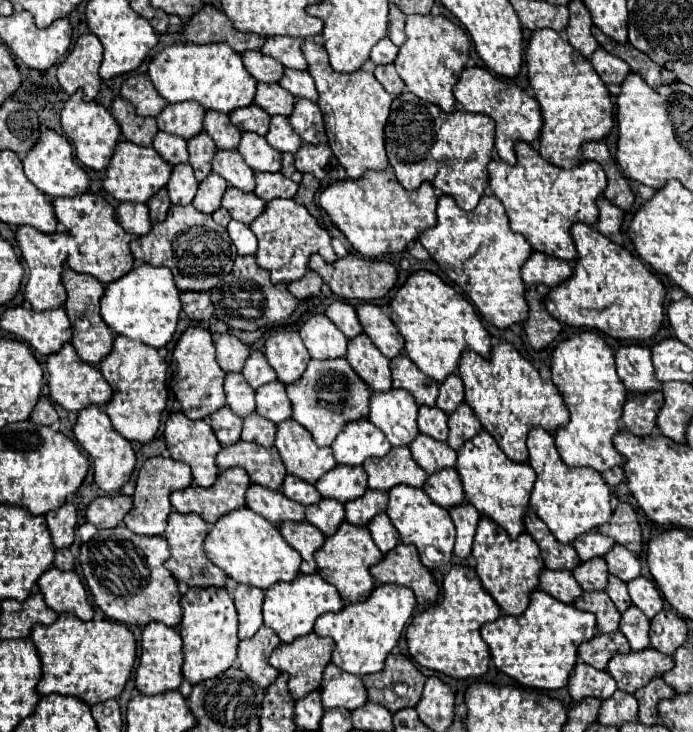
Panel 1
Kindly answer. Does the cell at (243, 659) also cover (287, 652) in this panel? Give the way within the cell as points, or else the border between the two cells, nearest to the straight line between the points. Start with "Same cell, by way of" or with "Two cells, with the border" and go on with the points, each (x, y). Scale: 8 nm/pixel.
Two cells, with the border (281, 673), (280, 671), (277, 671), (277, 669), (275, 669), (269, 663), (269, 657), (273, 654), (273, 651), (282, 642)

